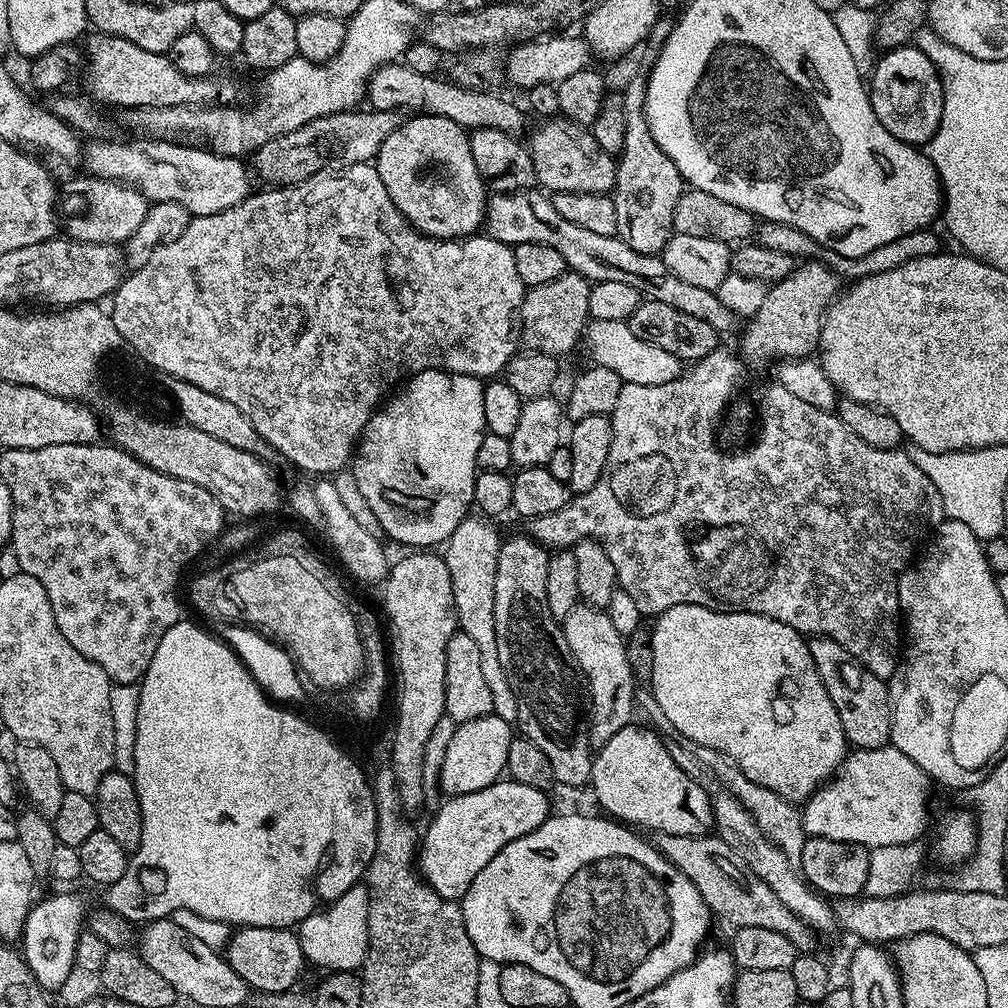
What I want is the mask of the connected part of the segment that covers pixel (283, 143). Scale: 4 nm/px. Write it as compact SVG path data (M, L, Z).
M360 111L314 118L314 122L306 122L306 126L298 126L298 130L290 130L290 134L282 134L266 142L250 156L250 168L255 179L265 180L268 186L287 186L302 182L319 172L341 172L343 168L355 164L375 161L378 150L382 150L382 142L386 142L386 138L398 130L402 116L399 111Z

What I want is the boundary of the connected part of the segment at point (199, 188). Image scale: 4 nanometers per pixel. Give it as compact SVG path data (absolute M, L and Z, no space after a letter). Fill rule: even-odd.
M92 138L83 145L82 164L88 167L87 175L98 180L114 180L118 184L128 184L132 188L137 188L150 202L174 202L192 216L205 216L230 210L230 206L238 206L253 191L254 180L243 159L220 156L207 147L193 146L188 142L173 142L168 138L134 138L136 140L130 144L119 144L116 140L104 139Z

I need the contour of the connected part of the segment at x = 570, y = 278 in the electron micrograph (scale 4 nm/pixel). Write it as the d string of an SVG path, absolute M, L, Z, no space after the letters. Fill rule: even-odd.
M566 270L554 282L542 282L542 286L528 288L524 293L524 300L520 304L518 313L518 332L522 337L522 344L527 351L550 354L557 358L564 358L564 355L575 346L581 343L586 332L586 325L589 323L588 307L590 306L590 290L592 284L586 277L580 276L571 270Z

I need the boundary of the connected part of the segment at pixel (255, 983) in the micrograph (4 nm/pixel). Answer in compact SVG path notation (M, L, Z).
M237 927L226 943L226 959L249 989L267 994L291 993L306 967L299 935L292 928Z

